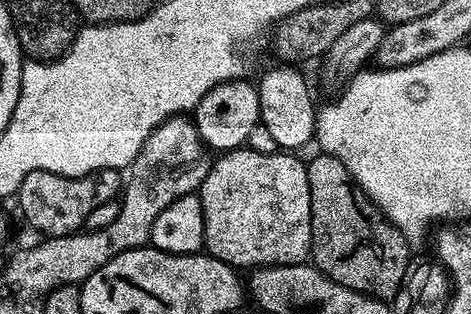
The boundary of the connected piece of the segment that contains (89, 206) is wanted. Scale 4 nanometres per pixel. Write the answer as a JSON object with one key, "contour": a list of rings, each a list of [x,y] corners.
{"contour":[[[107,167],[101,171],[92,171],[88,175],[70,177],[49,171],[26,173],[18,192],[20,211],[24,219],[44,237],[54,235],[71,235],[84,227],[86,217],[90,217],[98,205],[106,205],[106,201],[116,199],[122,191],[122,175],[115,167]]]}

